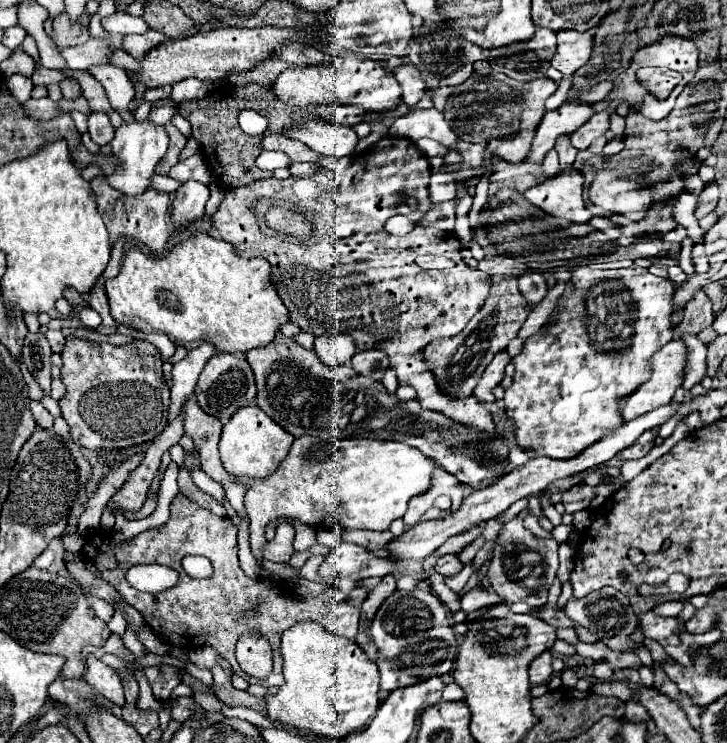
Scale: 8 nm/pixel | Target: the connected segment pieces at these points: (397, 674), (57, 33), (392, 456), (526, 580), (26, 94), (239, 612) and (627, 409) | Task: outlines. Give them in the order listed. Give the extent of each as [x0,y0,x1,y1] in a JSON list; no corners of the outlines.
[[371,589,459,693],[51,13,89,49],[241,437,435,563],[487,517,559,607],[7,73,33,103],[83,493,359,687],[621,341,687,421]]

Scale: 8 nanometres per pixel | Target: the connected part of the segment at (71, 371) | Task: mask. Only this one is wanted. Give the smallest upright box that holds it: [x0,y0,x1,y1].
[59,337,169,449]

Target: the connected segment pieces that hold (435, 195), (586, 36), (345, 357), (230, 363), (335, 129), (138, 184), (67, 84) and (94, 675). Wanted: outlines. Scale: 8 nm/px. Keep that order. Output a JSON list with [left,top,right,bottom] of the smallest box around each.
[[429,171,455,203],[551,31,593,77],[315,335,357,367],[195,353,255,423],[285,119,359,159],[107,119,169,195],[61,81,81,99],[85,655,125,707]]

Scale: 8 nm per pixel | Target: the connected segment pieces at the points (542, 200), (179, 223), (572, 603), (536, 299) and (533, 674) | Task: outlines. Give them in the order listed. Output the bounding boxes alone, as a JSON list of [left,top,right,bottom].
[[523,169,591,223],[173,181,209,231],[563,587,643,651],[519,271,547,307],[529,651,553,687]]

